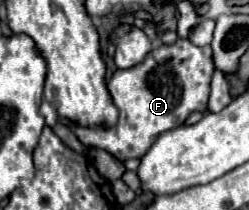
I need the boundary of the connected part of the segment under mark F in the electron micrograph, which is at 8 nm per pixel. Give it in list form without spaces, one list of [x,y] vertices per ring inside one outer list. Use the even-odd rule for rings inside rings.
[[[179,38],[173,44],[163,44],[151,50],[143,62],[125,70],[117,68],[113,72],[107,82],[107,90],[119,110],[119,128],[117,124],[99,124],[89,128],[65,118],[59,118],[59,122],[69,126],[79,142],[83,142],[87,148],[105,150],[121,162],[127,158],[141,158],[161,132],[183,126],[191,112],[203,112],[207,108],[213,72],[215,68],[211,46],[199,48],[187,38]]]

